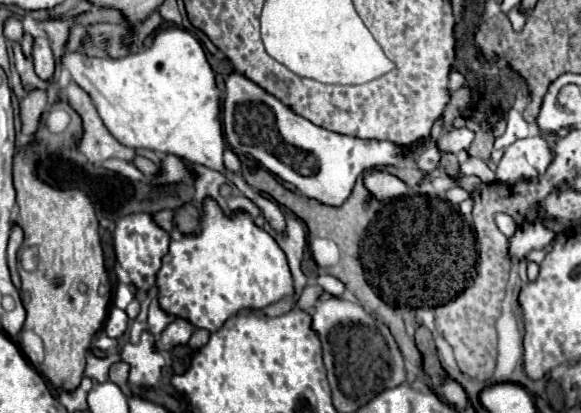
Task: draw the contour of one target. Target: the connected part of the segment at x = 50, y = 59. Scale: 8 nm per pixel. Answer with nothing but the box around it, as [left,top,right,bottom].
[32,37,56,81]

